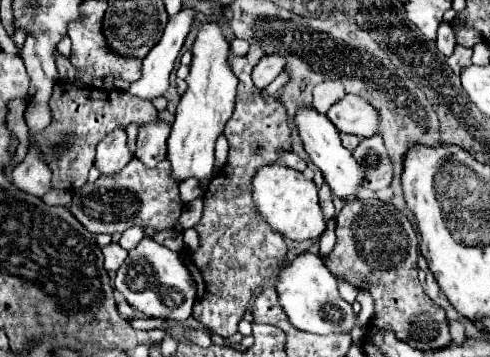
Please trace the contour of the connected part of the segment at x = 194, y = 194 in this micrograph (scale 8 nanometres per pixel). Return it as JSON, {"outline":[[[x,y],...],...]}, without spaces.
{"outline":[[[189,178],[181,182],[179,190],[181,193],[181,200],[185,205],[199,197],[202,192],[199,186],[199,181],[195,178]]]}

